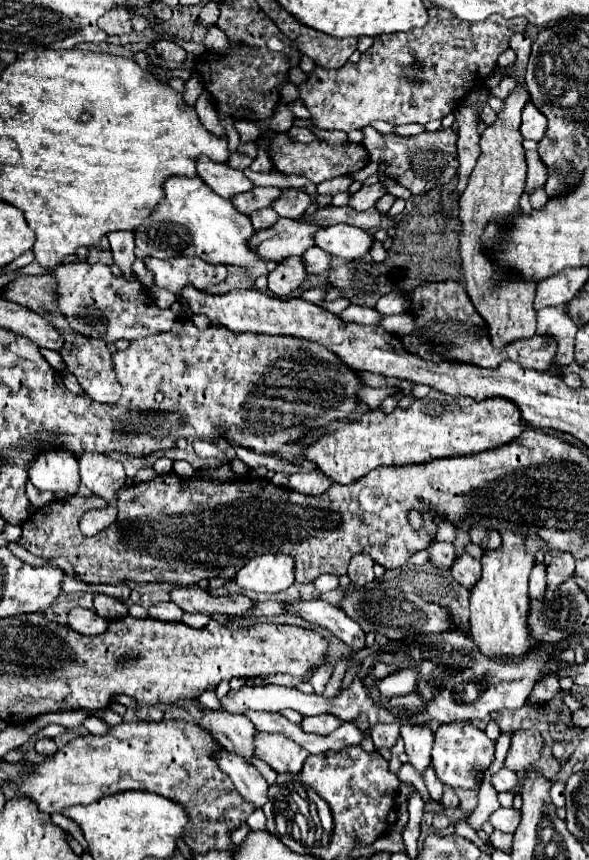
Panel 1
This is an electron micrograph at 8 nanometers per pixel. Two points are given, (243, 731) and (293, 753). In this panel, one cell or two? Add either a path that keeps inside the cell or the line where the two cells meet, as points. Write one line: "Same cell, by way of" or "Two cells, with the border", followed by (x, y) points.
Two cells, with the border (258, 732), (255, 738), (255, 756), (267, 762), (278, 775)

